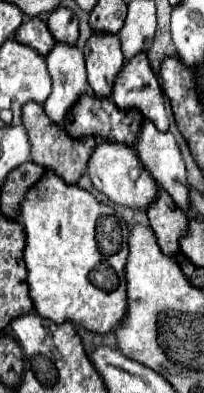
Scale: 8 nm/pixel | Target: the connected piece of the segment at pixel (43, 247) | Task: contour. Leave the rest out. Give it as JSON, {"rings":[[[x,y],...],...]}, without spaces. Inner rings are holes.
{"rings":[[[52,169],[28,189],[20,203],[18,221],[26,233],[24,261],[28,269],[30,299],[36,311],[50,321],[72,321],[94,333],[112,331],[126,313],[126,277],[124,265],[128,257],[128,229],[114,207],[100,203],[90,191],[62,181]]]}

